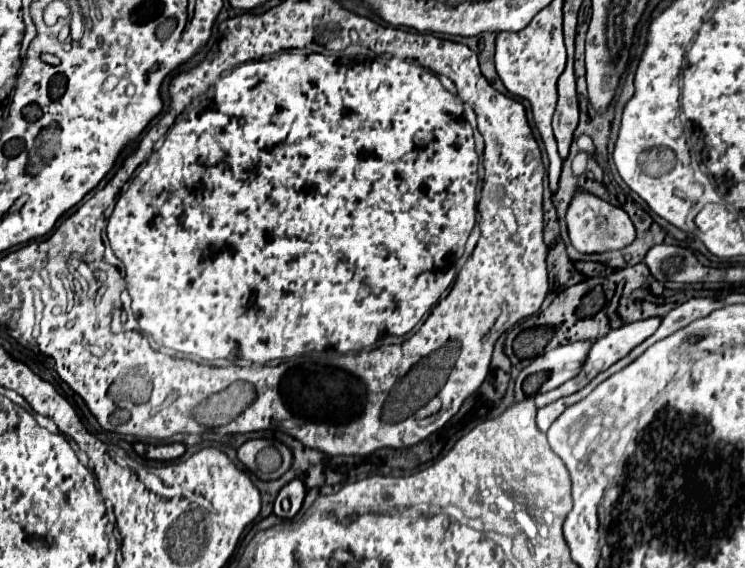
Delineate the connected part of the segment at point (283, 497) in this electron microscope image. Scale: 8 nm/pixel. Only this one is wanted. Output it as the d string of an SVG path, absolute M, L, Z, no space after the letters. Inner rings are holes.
M300 479L290 481L280 489L274 501L274 513L282 519L292 519L300 511L304 497L306 497L306 485Z

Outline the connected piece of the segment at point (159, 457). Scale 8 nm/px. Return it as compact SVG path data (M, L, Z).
M162 443L162 445L150 445L146 455L156 461L172 461L178 459L186 451L184 443Z

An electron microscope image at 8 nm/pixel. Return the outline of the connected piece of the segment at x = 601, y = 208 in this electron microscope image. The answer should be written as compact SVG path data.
M578 189L574 193L574 197L568 205L568 211L566 211L566 225L568 225L568 237L570 237L572 247L586 255L624 249L636 237L636 229L628 217L628 213L622 207L608 203L608 201L592 195L586 189Z

